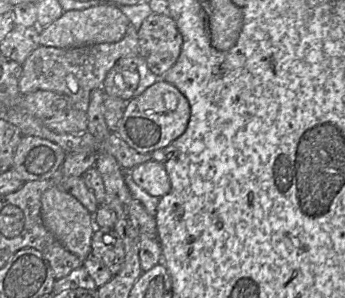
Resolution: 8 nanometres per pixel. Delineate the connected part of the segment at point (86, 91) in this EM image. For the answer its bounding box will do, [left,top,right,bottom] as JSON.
[19,24,138,112]

